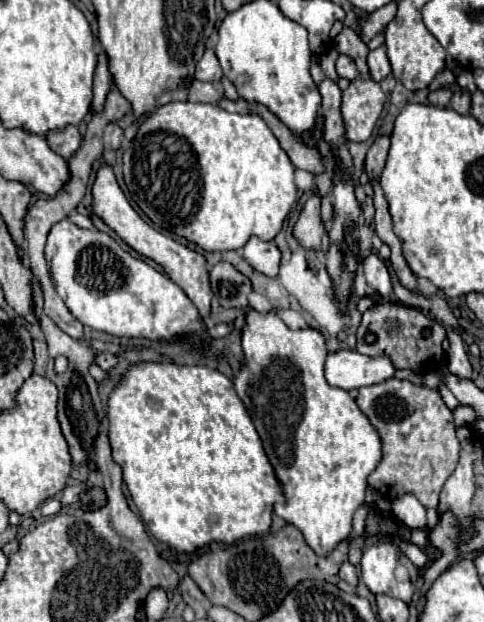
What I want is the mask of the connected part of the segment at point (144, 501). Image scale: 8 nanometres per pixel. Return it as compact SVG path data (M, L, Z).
M138 362L138 364L128 366L128 370L122 374L116 388L110 392L106 418L110 424L108 438L110 438L114 462L122 468L124 482L126 482L130 496L132 496L138 512L140 512L140 518L148 526L148 530L152 532L154 538L158 538L160 542L166 542L176 552L194 552L194 550L198 550L210 542L232 544L232 542L248 538L248 536L262 536L262 534L270 532L272 506L276 502L284 502L282 486L278 484L278 480L274 476L274 470L272 470L272 466L264 454L262 440L260 440L244 404L242 404L242 400L234 392L230 378L226 378L218 370L206 368L206 366L180 366L174 362Z

